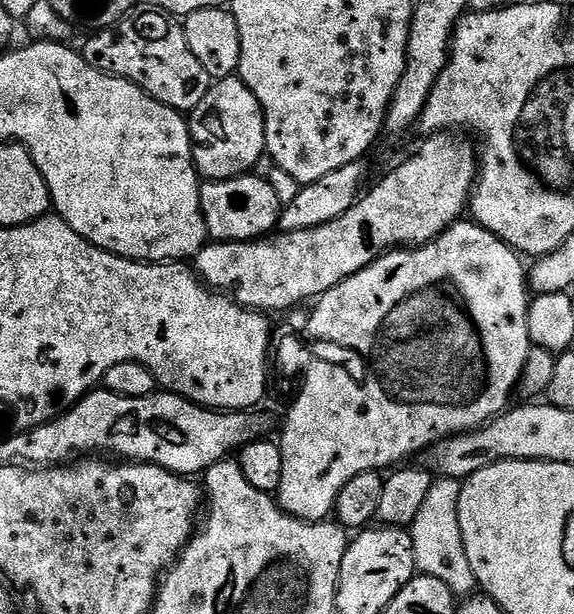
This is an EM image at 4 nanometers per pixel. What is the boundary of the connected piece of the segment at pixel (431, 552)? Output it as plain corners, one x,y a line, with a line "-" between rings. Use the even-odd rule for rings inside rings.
439,477
432,484
432,492
428,492
416,520
408,527
417,569
436,580
444,580
456,596
469,595
473,591
470,589
476,586
472,564
468,564
468,556
464,552
464,536
460,536
461,491
459,479

